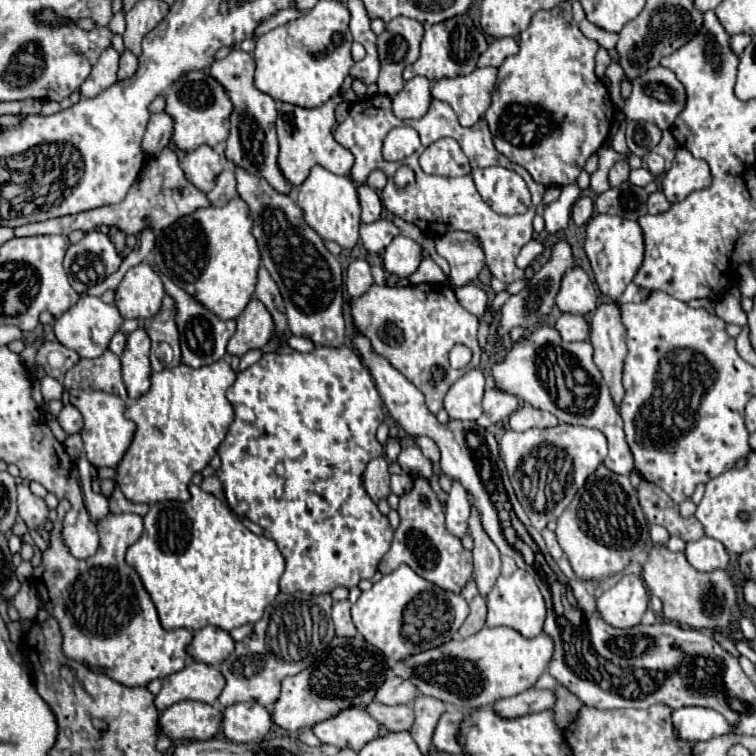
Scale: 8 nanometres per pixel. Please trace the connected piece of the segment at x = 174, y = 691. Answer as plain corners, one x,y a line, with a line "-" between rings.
193,660
183,670
163,680
163,688
155,698
155,706
159,710
167,710
171,704
181,700
199,700
215,704
223,686
225,678
217,668

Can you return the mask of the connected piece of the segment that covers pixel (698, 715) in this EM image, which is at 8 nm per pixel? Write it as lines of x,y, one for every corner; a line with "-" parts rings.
681,708
673,712
673,728
681,740
701,742
723,734
733,734
733,728
721,714
709,708

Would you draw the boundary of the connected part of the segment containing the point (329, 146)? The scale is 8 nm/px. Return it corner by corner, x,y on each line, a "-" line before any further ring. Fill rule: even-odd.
347,76
339,94
319,108
299,108
293,104
279,104
279,114
277,114
277,134
279,134
279,146
281,146
279,168
295,188
305,182
305,178
309,176
309,170
315,164
321,164
333,174
349,174
353,166
353,154
349,154
349,150
345,150
339,142
335,142
331,128
335,124
335,108
343,102
343,94
351,86
351,82
353,78

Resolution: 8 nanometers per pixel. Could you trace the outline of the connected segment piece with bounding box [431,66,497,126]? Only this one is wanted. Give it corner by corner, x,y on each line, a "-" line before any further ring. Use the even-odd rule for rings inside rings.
477,68
467,76
437,80
431,92
455,110
461,126
473,126
489,108
495,80
497,68

